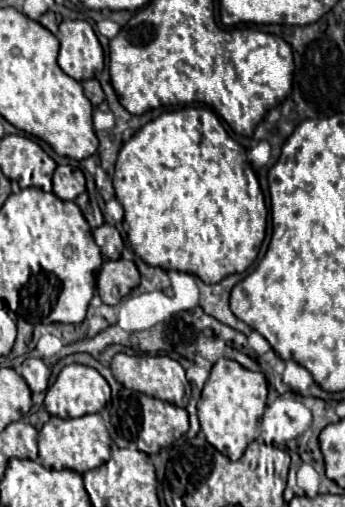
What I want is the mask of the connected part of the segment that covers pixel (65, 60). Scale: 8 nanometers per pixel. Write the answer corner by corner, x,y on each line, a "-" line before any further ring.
66,19
60,23
58,39
58,65
76,81
94,79
104,69
104,51
90,23

